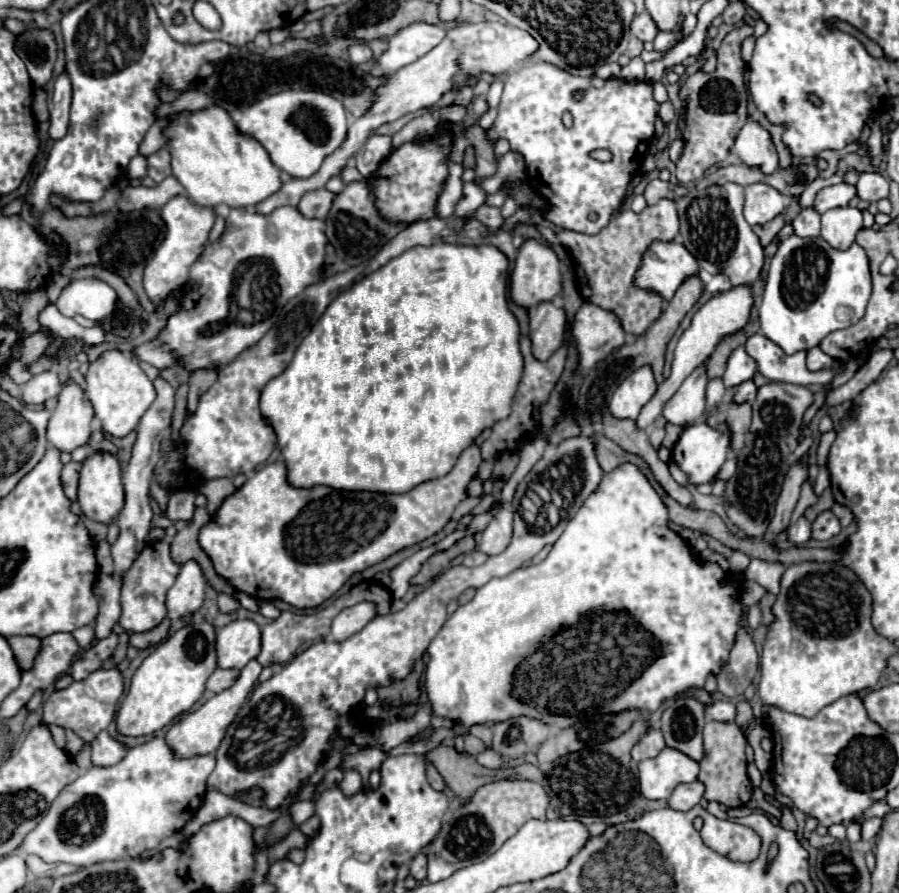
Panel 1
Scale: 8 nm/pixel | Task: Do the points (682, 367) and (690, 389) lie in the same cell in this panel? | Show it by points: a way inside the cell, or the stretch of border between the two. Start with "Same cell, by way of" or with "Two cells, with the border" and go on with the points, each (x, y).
Two cells, with the border (659, 422), (666, 403), (678, 391), (686, 377), (696, 367), (705, 363)

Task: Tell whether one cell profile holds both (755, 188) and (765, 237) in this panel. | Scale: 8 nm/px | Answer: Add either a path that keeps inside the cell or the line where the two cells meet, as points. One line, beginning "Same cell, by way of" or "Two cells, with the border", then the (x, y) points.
Two cells, with the border (753, 226), (766, 224), (768, 223), (768, 221), (771, 221), (772, 219), (774, 219), (774, 217), (777, 217), (779, 214), (782, 214), (784, 212)

